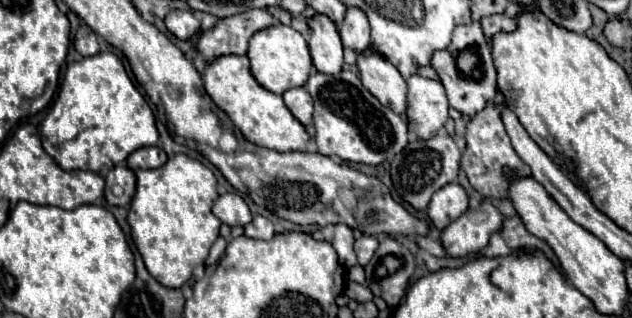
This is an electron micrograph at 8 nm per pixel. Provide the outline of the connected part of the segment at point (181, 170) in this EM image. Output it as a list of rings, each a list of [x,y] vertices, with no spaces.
[[[174,155],[158,169],[138,169],[136,179],[138,179],[136,195],[132,197],[128,209],[128,225],[132,241],[136,243],[136,249],[140,251],[146,269],[150,271],[150,275],[154,275],[154,279],[158,279],[158,283],[170,289],[182,287],[192,277],[194,267],[206,261],[208,251],[218,237],[220,219],[214,217],[212,213],[212,203],[218,197],[216,177],[200,161],[190,159],[188,155]]]

